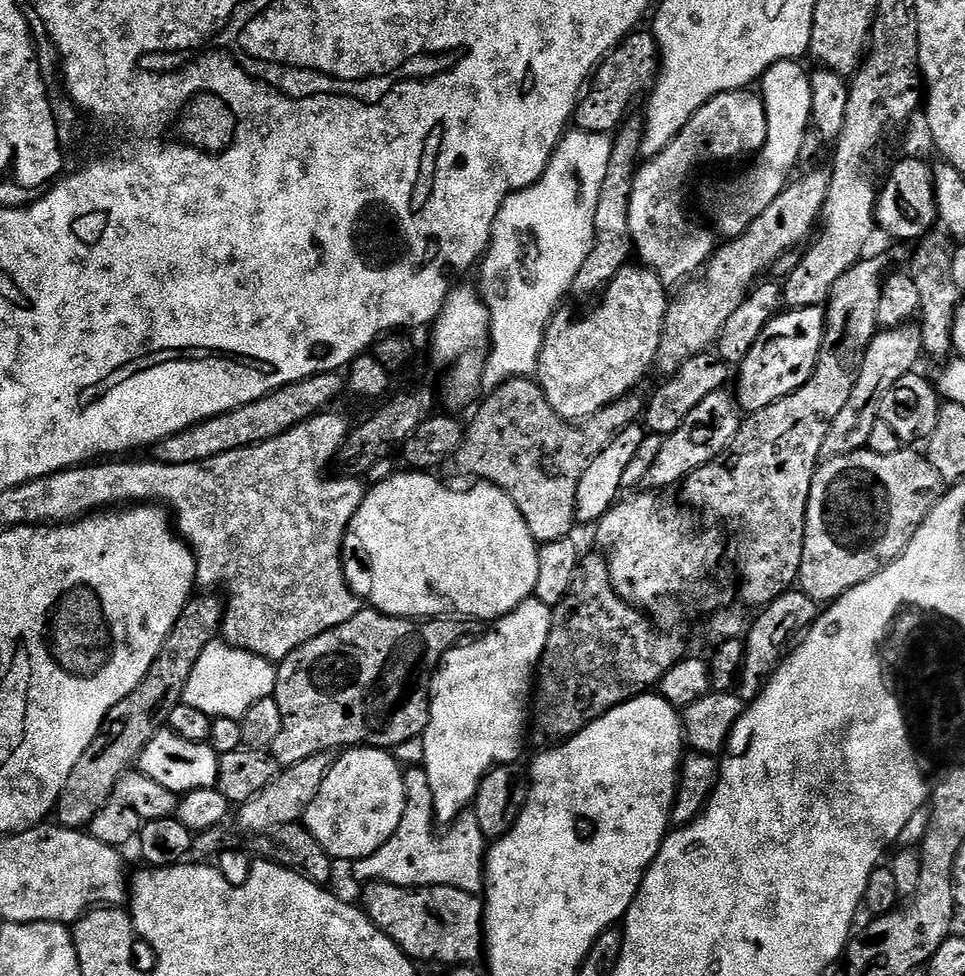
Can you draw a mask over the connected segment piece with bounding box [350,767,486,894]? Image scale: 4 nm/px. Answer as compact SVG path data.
M423 767L410 768L404 773L406 786L406 810L402 810L402 822L398 830L374 854L351 861L352 876L359 882L381 880L403 888L433 888L454 886L458 890L484 891L484 861L486 841L478 818L470 810L461 812L459 818L439 836L434 814L434 794L430 792L430 778Z

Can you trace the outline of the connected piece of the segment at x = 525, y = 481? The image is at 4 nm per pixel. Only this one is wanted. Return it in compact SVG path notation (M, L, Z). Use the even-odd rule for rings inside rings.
M519 376L513 380L507 380L502 386L498 386L493 392L487 393L479 401L480 409L472 416L472 421L467 421L464 430L464 441L460 444L460 449L456 451L454 457L454 464L460 468L465 468L470 475L476 476L477 481L485 484L493 484L503 490L507 496L514 502L514 506L518 506L518 510L522 510L522 518L526 518L526 526L530 526L530 534L540 544L546 542L554 542L555 540L567 540L573 535L572 527L577 527L578 521L576 518L576 495L578 494L578 478L582 478L582 474L586 474L586 466L590 466L590 462L602 450L606 450L606 446L610 446L610 442L615 436L624 429L626 424L635 424L643 417L646 407L645 397L637 394L629 394L621 398L621 400L614 401L613 404L608 404L602 411L594 413L593 416L588 417L583 422L573 422L571 420L564 420L557 414L550 406L550 402L546 402L546 394L540 389L539 383L535 379L527 376Z

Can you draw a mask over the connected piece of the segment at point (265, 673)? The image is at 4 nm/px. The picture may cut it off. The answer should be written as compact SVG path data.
M217 638L198 657L198 663L190 674L190 682L186 682L183 703L213 718L221 716L240 720L246 710L254 706L254 702L262 702L262 698L267 696L275 697L276 670L277 665L273 661Z

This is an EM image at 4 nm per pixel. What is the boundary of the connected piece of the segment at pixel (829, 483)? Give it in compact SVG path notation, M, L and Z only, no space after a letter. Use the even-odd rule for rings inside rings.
M867 447L859 448L857 452L850 454L842 454L838 458L830 458L824 460L817 467L814 474L814 482L810 486L810 498L808 499L808 509L806 510L806 530L804 531L804 549L802 550L802 566L800 567L800 578L798 581L799 591L805 592L811 600L816 601L817 605L827 606L836 600L842 594L846 594L854 586L858 586L862 582L866 582L870 578L874 578L874 574L878 574L888 564L892 564L906 550L906 546L910 542L910 538L914 538L914 534L920 528L920 523L930 514L932 507L940 501L940 497L946 491L946 481L940 477L938 470L934 470L934 466L928 461L927 455L920 456L916 450L901 450L894 454L874 454Z

